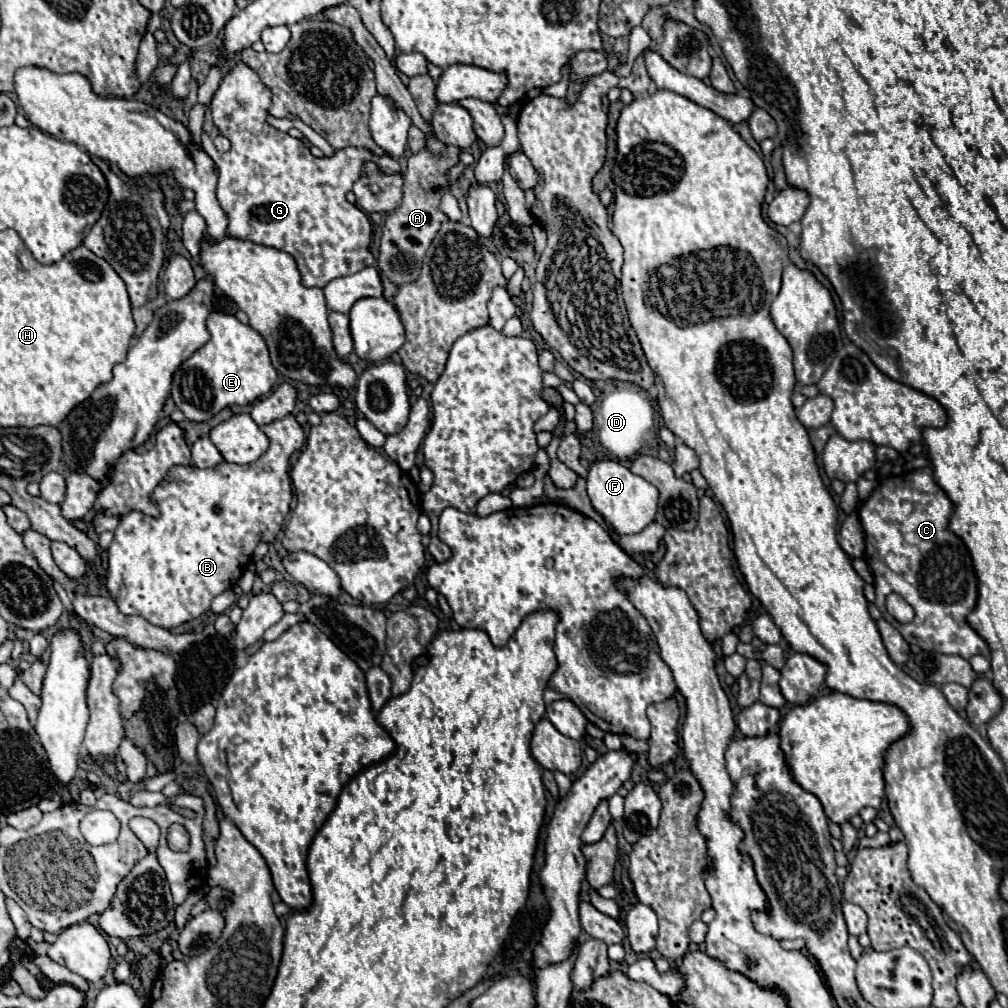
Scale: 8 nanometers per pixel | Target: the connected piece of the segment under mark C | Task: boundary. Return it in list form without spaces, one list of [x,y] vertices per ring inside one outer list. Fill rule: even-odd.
[[[932,468],[890,476],[876,486],[858,510],[858,518],[866,534],[864,560],[874,574],[874,604],[908,644],[918,644],[922,650],[958,654],[962,658],[970,658],[974,654],[988,658],[990,650],[986,640],[970,628],[966,620],[978,602],[978,578],[966,544],[948,528],[952,512],[954,504],[934,482]],[[888,552],[906,556],[910,560],[908,572],[892,572],[884,562]],[[892,592],[900,594],[914,608],[916,616],[910,624],[900,624],[886,612],[884,600]]]

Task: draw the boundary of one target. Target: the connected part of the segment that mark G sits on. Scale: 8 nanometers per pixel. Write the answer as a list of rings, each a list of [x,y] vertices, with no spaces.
[[[238,60],[236,66],[220,80],[218,90],[210,100],[212,120],[222,136],[226,136],[232,148],[224,154],[210,152],[210,158],[216,162],[220,170],[216,196],[220,206],[226,210],[230,218],[228,234],[244,240],[254,240],[258,244],[266,244],[278,250],[284,250],[294,256],[298,270],[302,274],[302,282],[306,286],[324,288],[334,276],[348,276],[366,266],[372,266],[374,258],[370,254],[372,242],[372,226],[369,216],[356,205],[346,200],[346,194],[352,190],[354,182],[362,174],[362,164],[366,160],[374,160],[384,172],[400,172],[400,164],[390,156],[374,156],[364,148],[344,148],[334,156],[316,158],[302,144],[302,140],[292,138],[286,132],[270,126],[268,108],[272,104],[270,88],[260,80],[254,68],[246,62]]]

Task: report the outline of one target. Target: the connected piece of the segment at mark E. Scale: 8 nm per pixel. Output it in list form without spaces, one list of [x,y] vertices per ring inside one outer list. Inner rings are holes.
[[[212,312],[206,320],[210,340],[196,350],[174,374],[172,398],[192,422],[206,422],[226,406],[248,406],[268,394],[276,384],[276,370],[270,364],[266,342],[250,326],[232,314]]]

